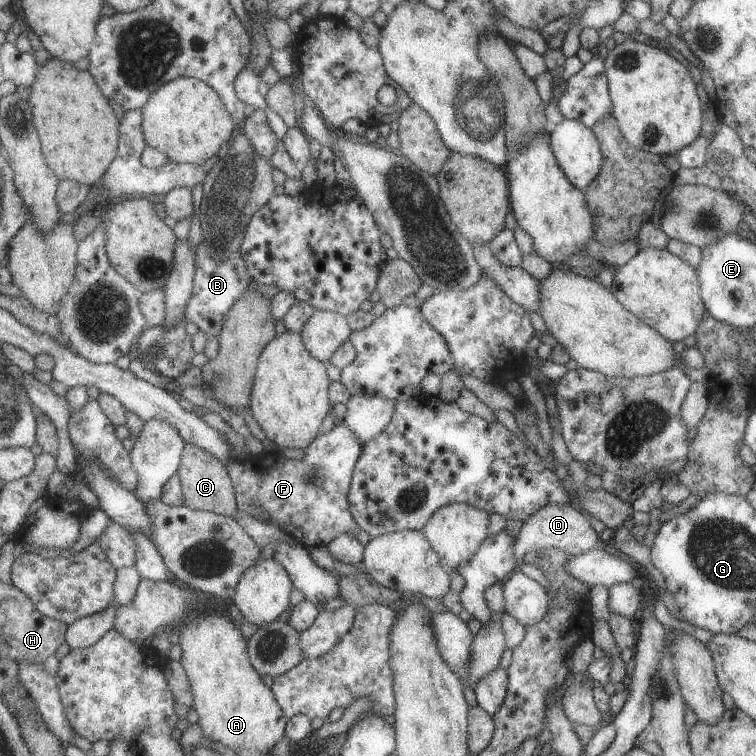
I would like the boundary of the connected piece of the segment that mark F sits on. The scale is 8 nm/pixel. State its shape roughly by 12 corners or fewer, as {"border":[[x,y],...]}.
{"border":[[335,424],[302,459],[229,462],[241,511],[310,548],[359,536],[364,445]]}

